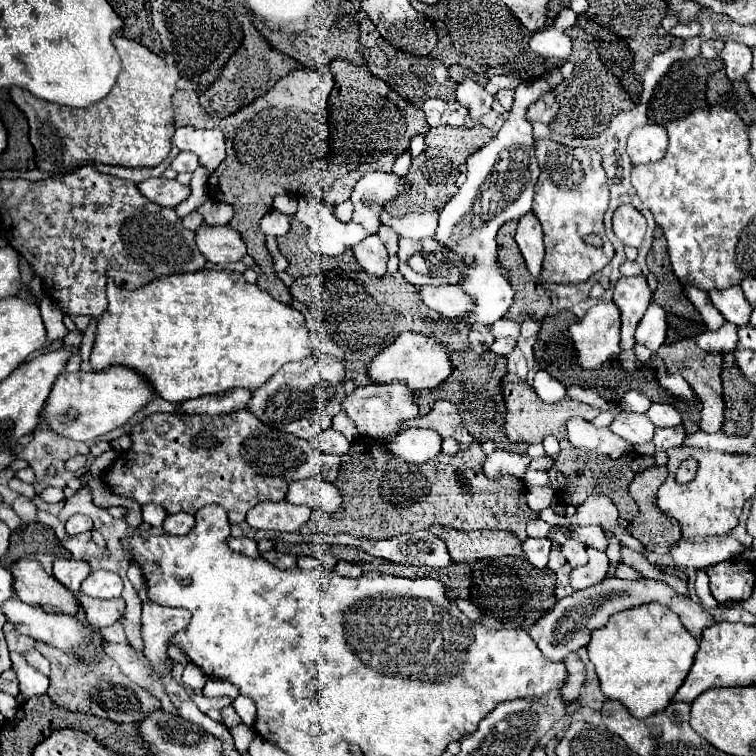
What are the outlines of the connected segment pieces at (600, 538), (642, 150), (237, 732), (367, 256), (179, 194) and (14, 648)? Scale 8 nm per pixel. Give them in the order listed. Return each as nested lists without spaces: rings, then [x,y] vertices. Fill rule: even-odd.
[[[575,526],[571,528],[571,538],[583,542],[585,546],[593,546],[597,550],[605,550],[607,546],[601,526]]]
[[[659,124],[635,128],[627,140],[627,154],[633,164],[651,164],[665,156],[667,132]]]
[[[241,723],[239,726],[229,729],[230,734],[232,735],[235,747],[240,754],[248,752],[249,745],[255,737],[254,732],[251,727]]]
[[[367,236],[357,246],[353,246],[353,256],[361,268],[373,276],[383,276],[387,272],[387,250],[379,236]]]
[[[149,178],[137,184],[137,190],[153,204],[159,206],[177,206],[181,200],[189,196],[189,188],[181,186],[177,180],[167,180],[167,178]]]
[[[11,630],[7,634],[7,646],[11,652],[17,652],[17,654],[27,654],[31,650],[35,650],[35,640],[29,638],[29,636],[23,636],[19,634],[17,630]]]

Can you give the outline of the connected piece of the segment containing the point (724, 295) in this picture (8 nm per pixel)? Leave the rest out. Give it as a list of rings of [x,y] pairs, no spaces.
[[[739,286],[727,290],[709,290],[709,298],[713,306],[723,314],[723,318],[735,326],[747,326],[751,316],[751,306],[743,298]]]

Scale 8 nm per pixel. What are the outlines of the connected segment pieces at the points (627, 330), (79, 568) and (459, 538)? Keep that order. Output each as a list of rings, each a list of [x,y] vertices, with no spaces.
[[[645,276],[619,278],[613,290],[613,302],[621,312],[621,350],[633,350],[633,332],[649,306],[649,288]]]
[[[55,558],[53,562],[53,576],[65,584],[71,592],[79,592],[81,582],[89,576],[91,568],[83,560],[73,560],[73,558]]]
[[[433,526],[433,534],[437,534],[449,550],[449,556],[457,562],[475,562],[481,558],[501,558],[513,554],[513,532],[503,530],[475,530],[461,532],[445,526]]]

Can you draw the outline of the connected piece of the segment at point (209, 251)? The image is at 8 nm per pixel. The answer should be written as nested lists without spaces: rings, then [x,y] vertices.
[[[207,226],[195,230],[195,244],[199,252],[213,264],[239,262],[247,250],[239,232],[227,226]]]

